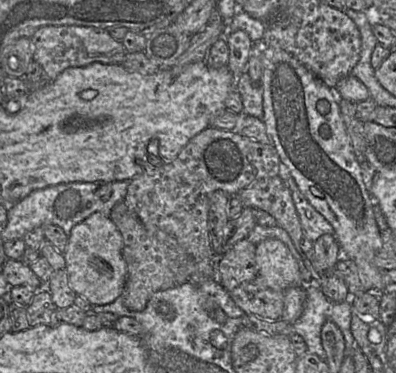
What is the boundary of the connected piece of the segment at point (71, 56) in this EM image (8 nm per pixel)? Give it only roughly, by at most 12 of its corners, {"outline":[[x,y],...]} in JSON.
{"outline":[[43,26],[30,38],[50,80],[92,63],[121,64],[108,30]]}

